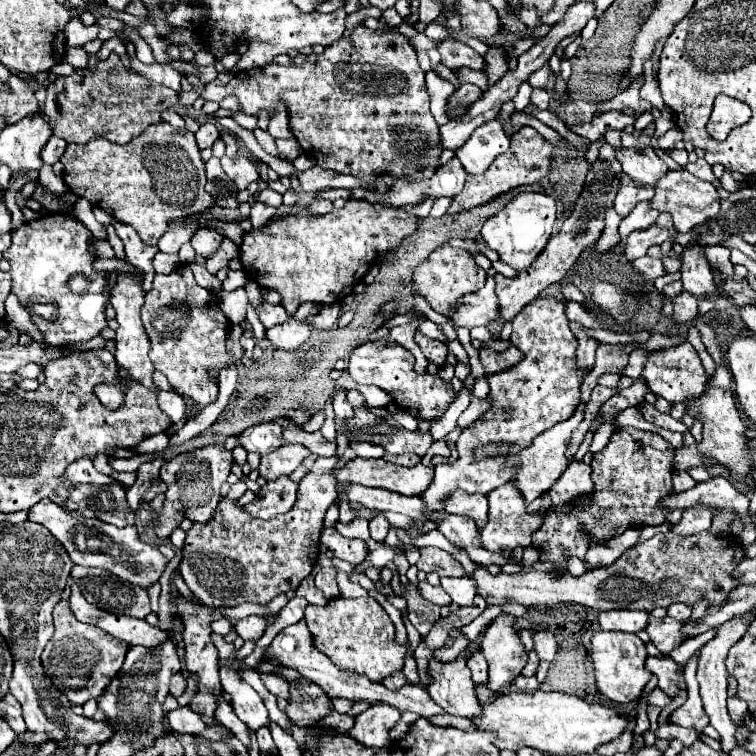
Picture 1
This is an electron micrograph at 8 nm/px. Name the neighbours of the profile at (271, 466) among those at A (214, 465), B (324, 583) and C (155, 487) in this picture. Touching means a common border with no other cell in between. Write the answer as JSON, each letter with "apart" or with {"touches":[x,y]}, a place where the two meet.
{"A":"apart","B":"apart","C":"apart"}

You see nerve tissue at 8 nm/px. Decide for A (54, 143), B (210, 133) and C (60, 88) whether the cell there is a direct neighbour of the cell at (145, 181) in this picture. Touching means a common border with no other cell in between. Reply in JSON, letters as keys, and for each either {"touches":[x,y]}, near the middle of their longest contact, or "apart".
{"A":{"touches":[64,152]},"B":{"touches":[196,142]},"C":{"touches":[104,139]}}

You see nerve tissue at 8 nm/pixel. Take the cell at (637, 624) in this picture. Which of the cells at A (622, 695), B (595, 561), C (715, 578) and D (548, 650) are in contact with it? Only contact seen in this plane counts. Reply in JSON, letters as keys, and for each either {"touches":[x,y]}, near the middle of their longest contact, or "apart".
{"A":{"touches":[618,631]},"B":"apart","C":{"touches":[625,609]},"D":"apart"}

